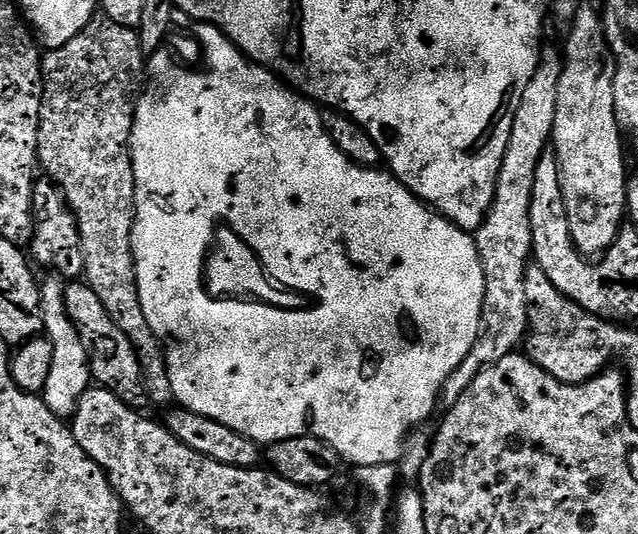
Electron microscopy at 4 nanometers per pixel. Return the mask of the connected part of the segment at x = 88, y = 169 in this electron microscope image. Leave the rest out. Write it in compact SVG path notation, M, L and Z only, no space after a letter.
M103 16L92 19L83 34L74 36L65 46L48 50L43 55L44 95L40 109L40 161L49 179L59 186L78 220L84 253L84 273L89 288L102 300L110 318L130 340L138 356L140 372L144 379L147 401L168 408L174 395L170 384L168 362L164 359L164 343L152 331L142 312L138 296L136 261L132 255L132 229L136 219L136 181L132 167L132 125L136 119L136 104L141 97L140 85L144 82L146 55L140 46L139 33L131 26L114 24Z

